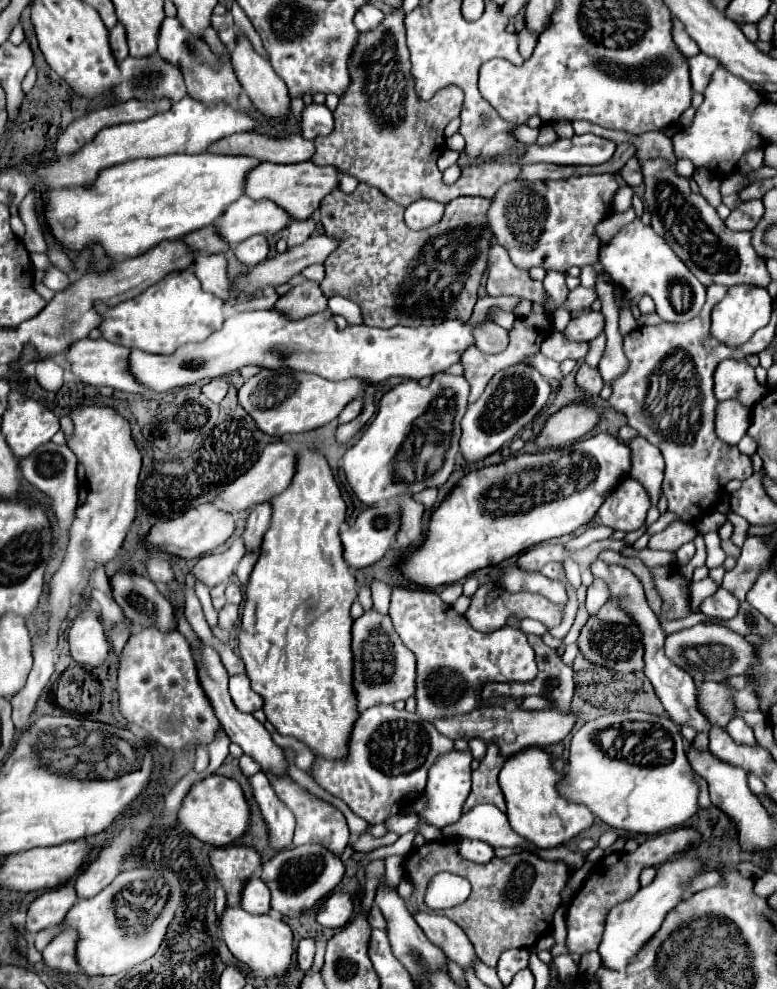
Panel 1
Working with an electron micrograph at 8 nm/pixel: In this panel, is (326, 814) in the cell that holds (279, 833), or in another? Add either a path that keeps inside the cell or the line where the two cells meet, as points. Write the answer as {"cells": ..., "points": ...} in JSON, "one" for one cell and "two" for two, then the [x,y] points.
{"cells":"two","points":[[266,775],[269,779],[269,784],[273,785],[278,799],[283,801],[286,807],[294,814],[296,826],[292,846]]}

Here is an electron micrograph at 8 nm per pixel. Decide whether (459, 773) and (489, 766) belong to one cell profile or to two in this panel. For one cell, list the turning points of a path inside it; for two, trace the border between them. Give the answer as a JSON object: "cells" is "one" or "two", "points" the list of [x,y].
{"cells":"two","points":[[463,814],[463,806],[465,805],[466,799],[469,797],[471,791],[471,774],[473,771]]}

